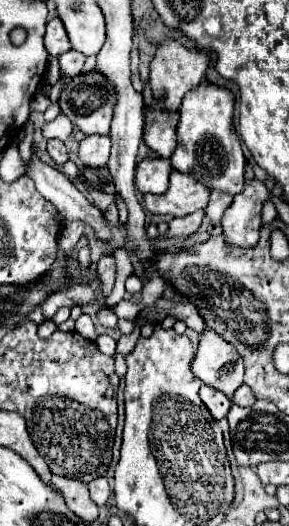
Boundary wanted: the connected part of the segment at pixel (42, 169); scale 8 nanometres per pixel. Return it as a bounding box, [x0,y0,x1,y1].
[28,156,114,244]

